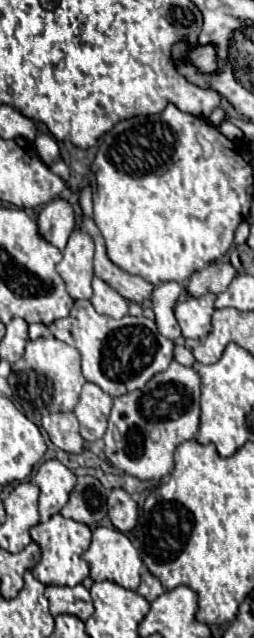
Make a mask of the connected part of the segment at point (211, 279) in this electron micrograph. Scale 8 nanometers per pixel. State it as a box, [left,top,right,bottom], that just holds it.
[185,261,237,297]

